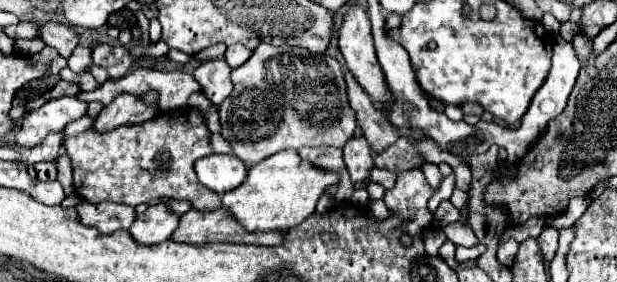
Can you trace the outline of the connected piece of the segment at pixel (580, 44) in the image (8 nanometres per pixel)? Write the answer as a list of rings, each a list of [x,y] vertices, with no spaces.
[[[577,35],[575,41],[573,41],[573,47],[577,51],[577,57],[581,61],[587,61],[587,63],[593,63],[595,55],[591,55],[591,39],[587,39],[585,35]]]

